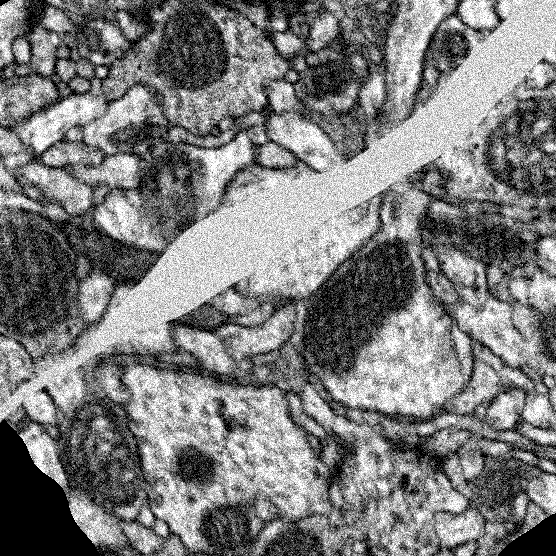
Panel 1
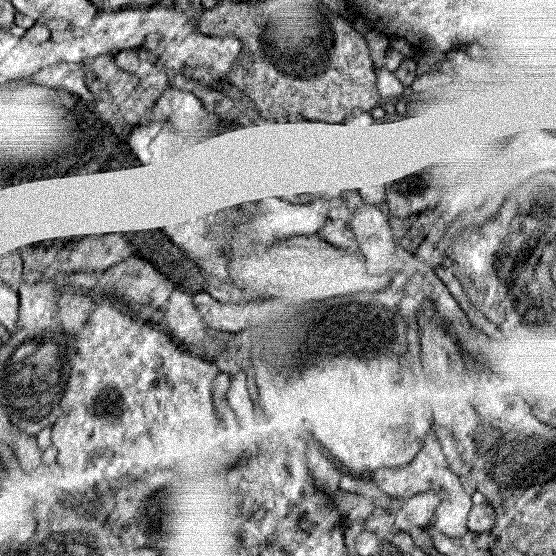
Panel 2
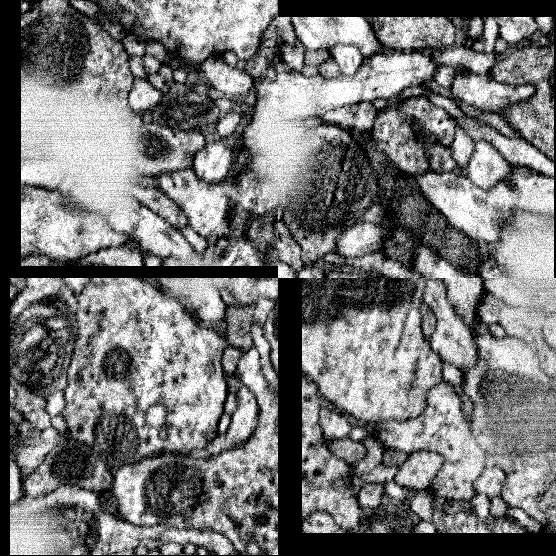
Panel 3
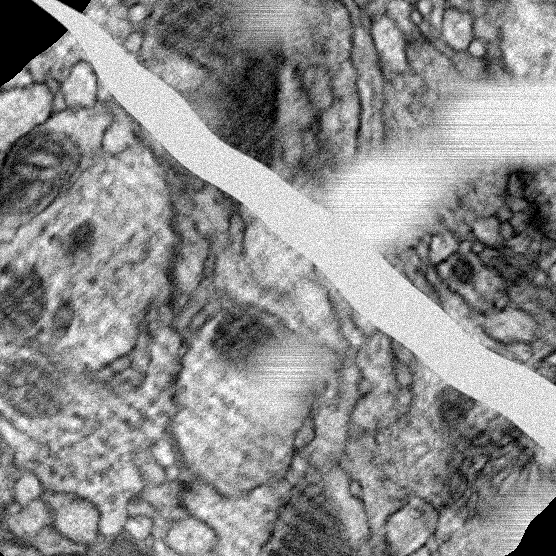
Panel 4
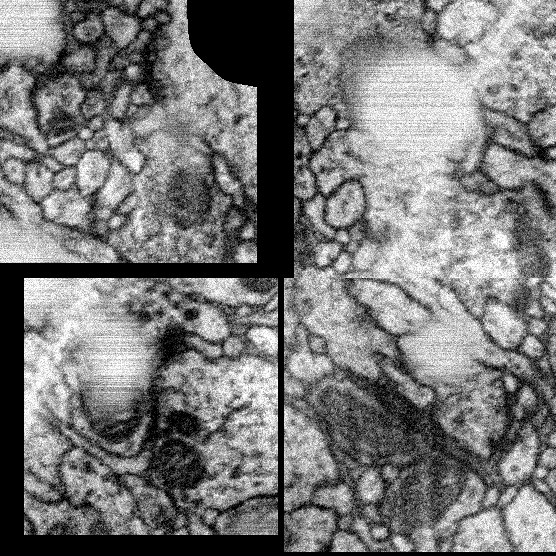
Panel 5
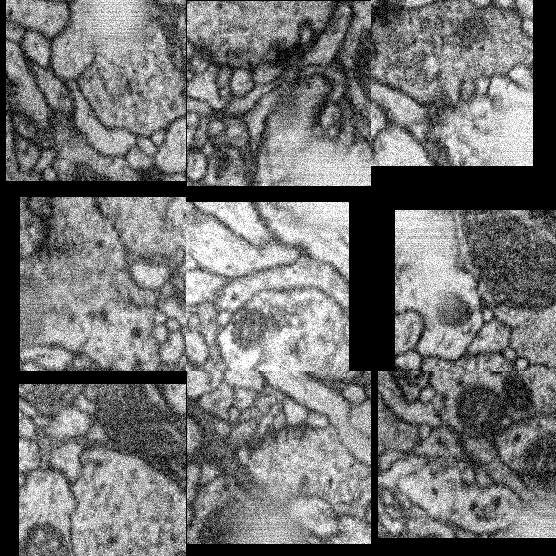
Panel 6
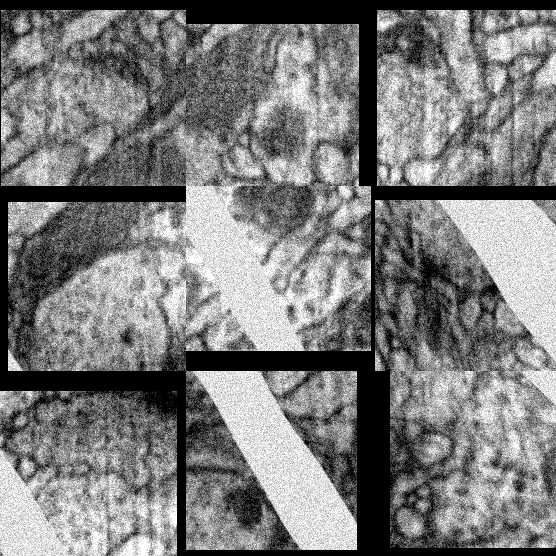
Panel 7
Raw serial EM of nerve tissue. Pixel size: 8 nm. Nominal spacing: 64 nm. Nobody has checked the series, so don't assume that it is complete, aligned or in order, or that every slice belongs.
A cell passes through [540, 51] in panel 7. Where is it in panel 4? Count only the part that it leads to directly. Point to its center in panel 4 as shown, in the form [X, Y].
[425, 455]

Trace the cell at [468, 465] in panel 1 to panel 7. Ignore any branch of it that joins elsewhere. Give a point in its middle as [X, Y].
[409, 522]

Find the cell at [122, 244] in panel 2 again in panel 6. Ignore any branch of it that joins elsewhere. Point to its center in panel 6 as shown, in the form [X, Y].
[72, 422]

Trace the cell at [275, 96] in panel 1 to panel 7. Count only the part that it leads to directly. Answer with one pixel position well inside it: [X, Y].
[527, 15]

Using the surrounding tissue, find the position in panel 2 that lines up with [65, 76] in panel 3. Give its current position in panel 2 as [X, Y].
[308, 67]

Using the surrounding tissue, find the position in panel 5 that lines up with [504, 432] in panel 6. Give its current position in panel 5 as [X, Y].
[155, 447]

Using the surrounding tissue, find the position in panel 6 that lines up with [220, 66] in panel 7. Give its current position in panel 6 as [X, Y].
[511, 238]

